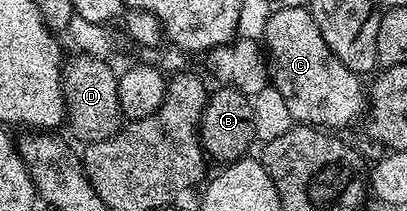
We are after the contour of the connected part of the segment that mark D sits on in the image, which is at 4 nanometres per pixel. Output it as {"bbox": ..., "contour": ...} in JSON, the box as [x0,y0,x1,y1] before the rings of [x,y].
{"bbox":[62,53,124,144],"contour":[[[78,53],[75,59],[67,58],[62,68],[62,93],[66,97],[68,127],[82,138],[83,144],[104,141],[117,135],[124,126],[120,109],[118,75],[106,64],[105,58],[89,53]]]}

